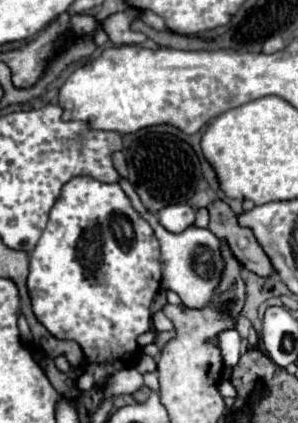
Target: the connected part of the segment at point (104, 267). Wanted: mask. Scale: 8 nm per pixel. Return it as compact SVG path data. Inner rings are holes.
M88 175L70 179L56 199L48 225L30 255L28 293L36 319L62 341L76 341L82 347L84 371L76 379L78 391L102 387L116 371L136 365L138 337L150 329L150 305L160 289L160 245L152 227L134 211L118 183L102 183Z

